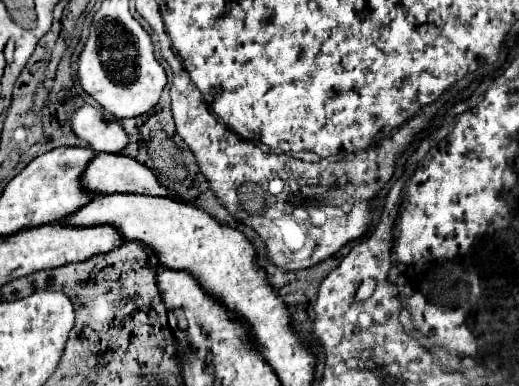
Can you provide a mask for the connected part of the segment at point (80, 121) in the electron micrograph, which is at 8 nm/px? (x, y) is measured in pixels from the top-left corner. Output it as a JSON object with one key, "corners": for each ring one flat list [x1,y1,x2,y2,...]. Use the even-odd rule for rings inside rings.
{"corners":[[82,106,72,114,70,122,74,134,86,140,96,152,120,154,128,146,126,130,116,120,108,120,94,106]]}

